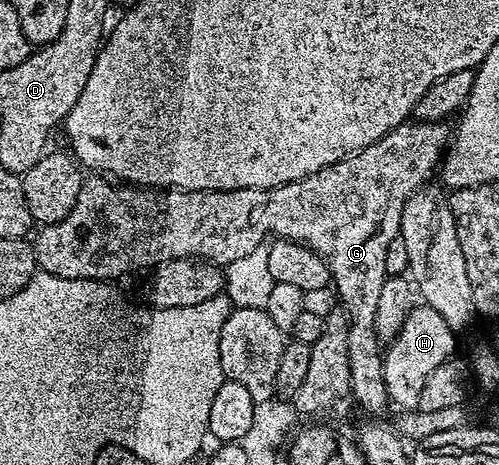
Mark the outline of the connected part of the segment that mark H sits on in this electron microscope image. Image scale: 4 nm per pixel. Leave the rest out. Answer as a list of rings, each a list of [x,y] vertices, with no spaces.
[[[427,304],[413,305],[406,316],[402,328],[396,337],[387,343],[383,351],[384,383],[388,393],[388,401],[394,407],[401,406],[401,411],[416,409],[418,396],[422,396],[422,384],[426,384],[426,376],[438,368],[438,364],[449,361],[456,350],[457,331],[452,330],[442,320],[442,316]]]

